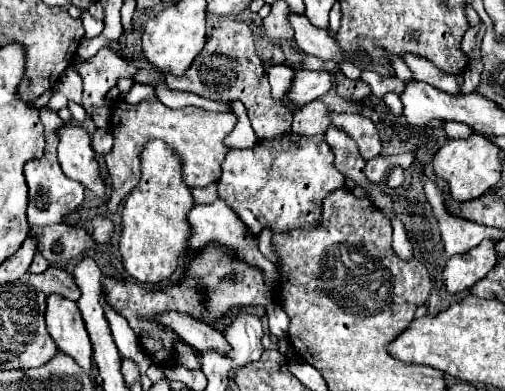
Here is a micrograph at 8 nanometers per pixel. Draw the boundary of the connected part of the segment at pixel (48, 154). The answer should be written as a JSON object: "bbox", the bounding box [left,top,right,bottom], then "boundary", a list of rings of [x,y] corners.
{"bbox":[25,109,83,225],"boundary":[[[43,109],[41,115],[43,115],[45,133],[47,133],[45,155],[41,159],[33,159],[25,165],[25,179],[27,179],[27,187],[29,187],[29,209],[27,209],[29,225],[61,223],[69,213],[77,211],[79,205],[83,203],[83,185],[79,181],[67,179],[65,173],[61,171],[59,161],[57,161],[57,145],[59,145],[59,135],[57,133],[65,123],[51,109]]]}

